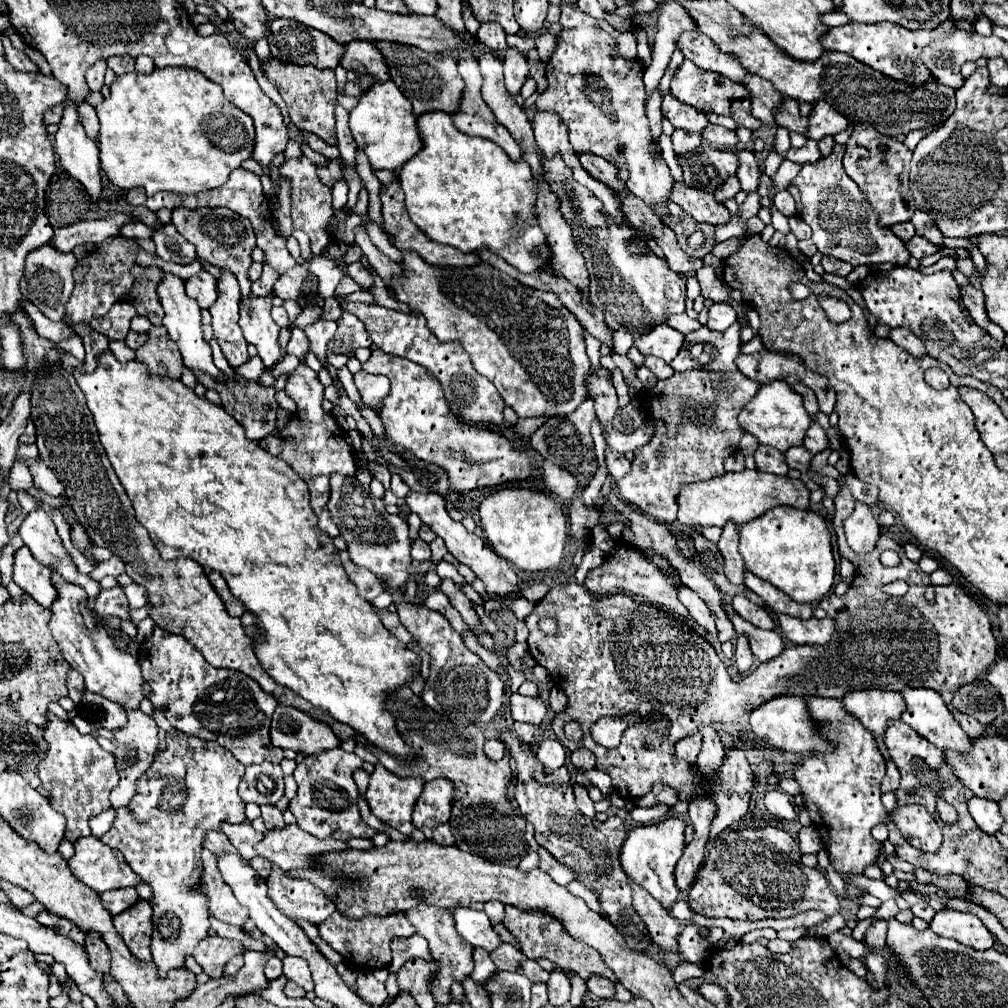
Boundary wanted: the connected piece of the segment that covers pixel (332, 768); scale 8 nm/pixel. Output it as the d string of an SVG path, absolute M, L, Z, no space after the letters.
M341 748L307 756L297 764L297 770L293 776L299 784L299 790L297 790L297 796L289 804L289 810L297 818L297 824L301 830L313 834L319 840L323 838L349 840L353 836L373 838L377 834L377 830L361 822L361 816L357 810L359 790L353 780L353 772L361 766L363 766L363 760L357 754L347 754Z

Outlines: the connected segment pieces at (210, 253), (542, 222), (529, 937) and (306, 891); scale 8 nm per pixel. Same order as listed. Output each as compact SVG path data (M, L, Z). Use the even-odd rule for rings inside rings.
M177 208L173 210L171 222L175 224L177 232L187 238L199 258L205 258L207 262L231 270L237 280L241 282L241 296L247 298L251 294L251 280L247 278L247 270L251 266L251 250L255 246L255 234L251 228L251 222L241 218L229 208L197 208L197 210L187 210L187 208Z
M537 182L537 186L539 186L539 196L537 196L539 226L543 228L549 248L553 252L549 268L553 272L561 272L569 282L573 282L587 296L589 274L585 268L585 260L577 252L577 244L573 242L569 224L557 210L557 196L545 184Z
M507 906L505 908L505 920L503 924L511 930L511 934L521 942L521 952L527 958L549 958L557 968L575 970L583 980L589 980L593 974L605 976L611 982L619 982L617 976L609 970L609 966L601 960L601 954L587 944L581 944L581 940L573 940L573 936L565 936L565 928L561 928L559 920L553 920L551 916L545 916L545 912L521 912L519 908Z
M273 866L273 872L267 878L267 888L269 898L289 918L305 918L319 924L335 912L335 904L325 896L325 892L319 892L319 888L309 880L291 878L277 866Z

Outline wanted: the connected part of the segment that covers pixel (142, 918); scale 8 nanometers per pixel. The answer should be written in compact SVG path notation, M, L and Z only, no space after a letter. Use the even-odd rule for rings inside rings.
M139 900L129 910L113 916L113 924L121 934L121 938L125 940L129 952L143 962L151 960L151 950L149 950L153 934L151 914L153 908L149 906L149 900Z

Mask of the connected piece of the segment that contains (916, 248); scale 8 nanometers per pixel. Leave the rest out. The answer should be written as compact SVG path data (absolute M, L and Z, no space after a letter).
M913 236L911 240L907 240L907 250L911 256L915 256L917 260L921 260L923 256L929 256L929 254L935 254L939 248L935 244L931 244L929 240L921 238L921 236Z

